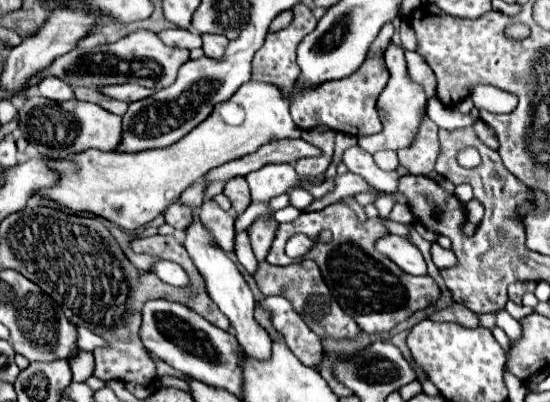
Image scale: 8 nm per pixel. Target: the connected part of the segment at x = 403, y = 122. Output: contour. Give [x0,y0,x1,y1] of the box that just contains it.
[358,43,426,154]

